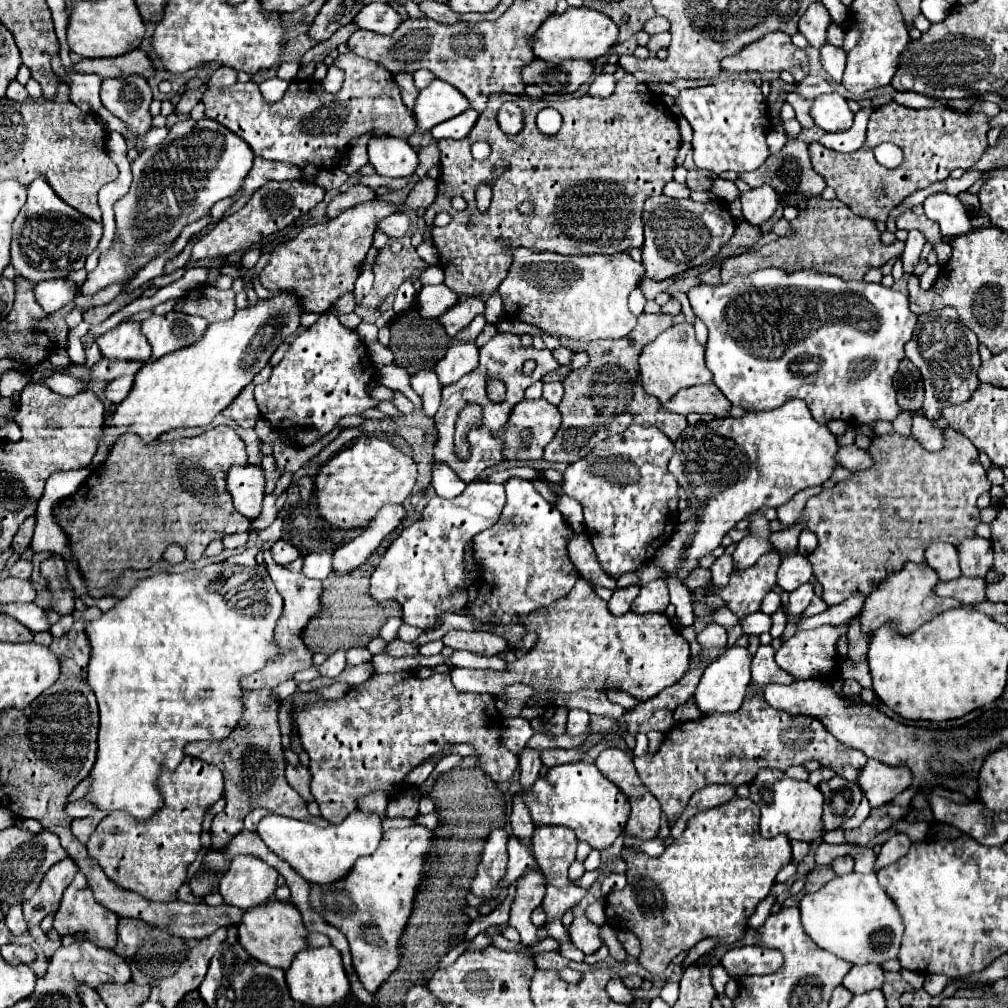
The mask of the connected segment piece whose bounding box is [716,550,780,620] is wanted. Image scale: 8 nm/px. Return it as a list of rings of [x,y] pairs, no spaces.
[[[772,550],[772,552],[764,554],[752,568],[748,568],[748,570],[744,570],[744,572],[732,572],[730,584],[728,584],[726,588],[718,590],[716,594],[720,594],[720,596],[728,602],[728,608],[742,620],[742,618],[746,618],[748,614],[760,610],[762,598],[776,586],[776,568],[778,568],[778,566],[780,566],[780,556],[778,556],[778,552]]]

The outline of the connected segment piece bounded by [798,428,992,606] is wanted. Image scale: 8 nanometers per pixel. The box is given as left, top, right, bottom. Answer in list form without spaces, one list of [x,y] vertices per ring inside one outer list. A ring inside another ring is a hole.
[[[952,428],[946,430],[946,448],[940,452],[928,452],[912,436],[904,438],[894,432],[874,438],[868,454],[876,460],[872,468],[856,472],[850,480],[838,482],[834,488],[810,498],[798,520],[818,536],[816,550],[806,558],[824,588],[822,598],[828,606],[840,604],[854,594],[870,596],[890,574],[900,572],[906,562],[924,564],[924,550],[934,540],[958,546],[962,540],[976,536],[974,528],[982,522],[976,500],[992,486],[978,462],[976,446]]]

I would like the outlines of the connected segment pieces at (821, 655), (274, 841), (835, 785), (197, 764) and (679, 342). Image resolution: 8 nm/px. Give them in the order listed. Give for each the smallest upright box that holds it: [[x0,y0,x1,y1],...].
[[776,622,848,678],[256,810,382,884],[818,776,862,832],[88,756,224,902],[638,322,712,402]]

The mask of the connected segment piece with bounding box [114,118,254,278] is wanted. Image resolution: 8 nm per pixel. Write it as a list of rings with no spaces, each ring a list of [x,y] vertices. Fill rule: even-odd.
[[[184,118],[170,128],[164,142],[152,148],[144,148],[140,156],[132,162],[134,180],[132,180],[128,194],[122,196],[114,204],[116,236],[120,238],[124,246],[124,258],[130,260],[132,264],[130,276],[134,278],[150,260],[156,258],[156,254],[164,246],[172,244],[172,240],[180,236],[186,224],[192,224],[200,220],[202,216],[206,216],[218,200],[234,196],[242,188],[244,178],[250,172],[252,160],[254,160],[254,152],[248,148],[248,144],[244,144],[244,140],[240,140],[236,134],[232,134],[222,124],[212,122],[208,118],[202,118],[202,120]]]

